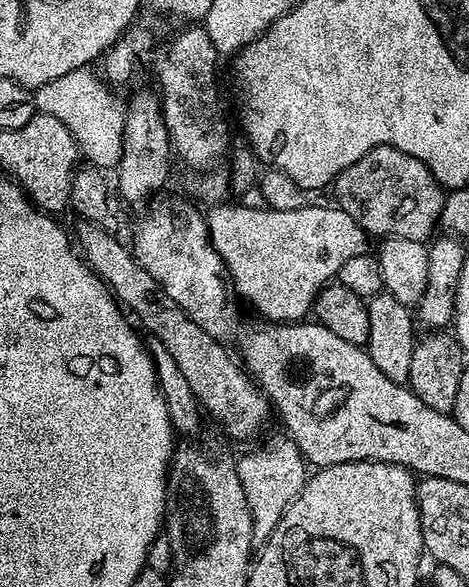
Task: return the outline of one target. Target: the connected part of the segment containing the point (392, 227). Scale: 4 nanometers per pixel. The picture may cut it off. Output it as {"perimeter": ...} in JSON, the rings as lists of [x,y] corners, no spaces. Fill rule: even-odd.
{"perimeter":[[[389,145],[374,147],[358,163],[350,163],[346,171],[336,176],[335,189],[335,204],[358,222],[365,234],[373,233],[376,239],[401,237],[422,242],[437,232],[446,196],[427,165]]]}

